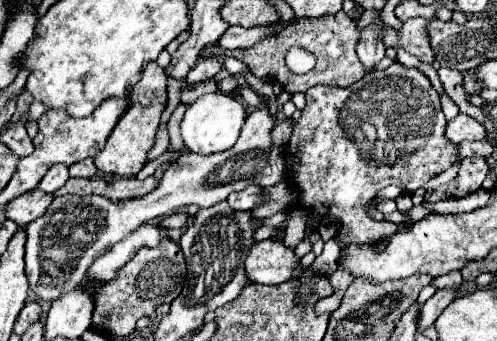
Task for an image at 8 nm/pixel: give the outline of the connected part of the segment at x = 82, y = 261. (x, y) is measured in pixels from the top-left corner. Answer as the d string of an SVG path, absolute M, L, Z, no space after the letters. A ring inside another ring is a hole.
M267 107L249 113L239 141L223 153L197 155L183 153L165 171L159 187L141 199L129 199L127 203L113 203L99 195L55 197L43 217L25 225L25 275L29 287L43 301L53 301L57 295L71 291L83 281L89 265L105 253L113 243L135 231L139 225L157 219L159 215L171 215L187 205L213 207L229 197L233 191L243 191L249 185L273 187L287 179L283 149L273 147L271 131L275 127L275 115Z

